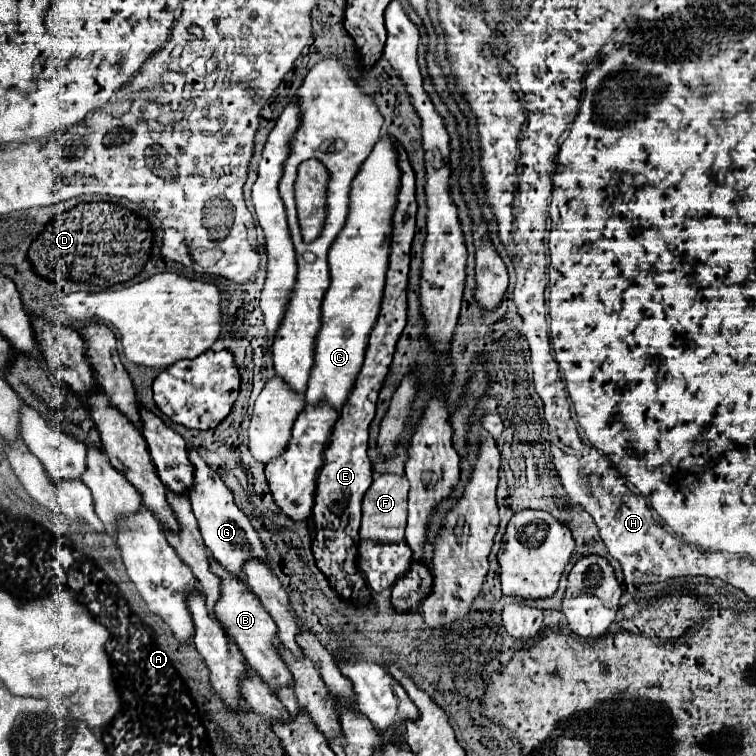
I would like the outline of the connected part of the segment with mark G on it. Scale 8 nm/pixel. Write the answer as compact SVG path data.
M189 446L187 450L189 450L189 458L193 462L193 468L195 468L195 480L193 480L193 488L189 492L189 500L193 504L193 514L197 518L203 542L223 568L227 568L233 576L239 576L243 580L243 564L247 562L247 558L257 556L267 564L265 548L263 548L257 532L249 524L249 518L235 506L233 494L225 486L225 482L219 478L219 474L203 462L203 458L197 454L195 448Z

